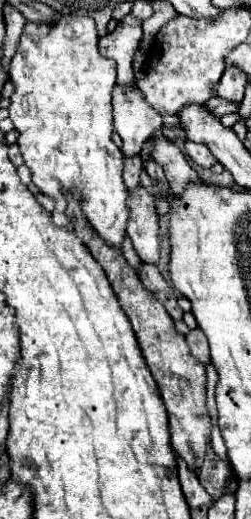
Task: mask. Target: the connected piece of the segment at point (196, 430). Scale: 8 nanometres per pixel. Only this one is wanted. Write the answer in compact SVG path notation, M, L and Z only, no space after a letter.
M69 194L69 198L67 198L67 210L73 220L75 234L85 242L85 246L89 248L93 258L105 270L105 274L107 274L107 278L109 278L133 330L135 330L143 358L145 358L145 362L147 362L147 366L159 386L161 400L167 408L173 450L191 468L193 468L193 464L201 464L205 458L205 446L207 446L209 434L211 434L211 420L209 420L207 406L205 406L205 392L207 392L205 390L205 382L207 382L205 368L191 356L187 342L185 342L185 336L175 330L173 318L167 314L163 304L141 284L139 276L127 264L121 250L117 250L115 246L109 246L99 234L95 234L93 226L89 226L89 222L85 222L85 216L81 214L81 208L77 206L77 198L73 198L73 194Z

